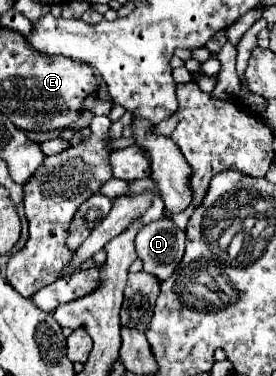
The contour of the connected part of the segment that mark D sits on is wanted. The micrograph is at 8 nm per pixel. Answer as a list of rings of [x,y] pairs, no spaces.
[[[166,215],[144,225],[134,239],[136,255],[142,261],[142,271],[166,281],[182,261],[184,237],[186,233],[174,227],[174,221]]]

